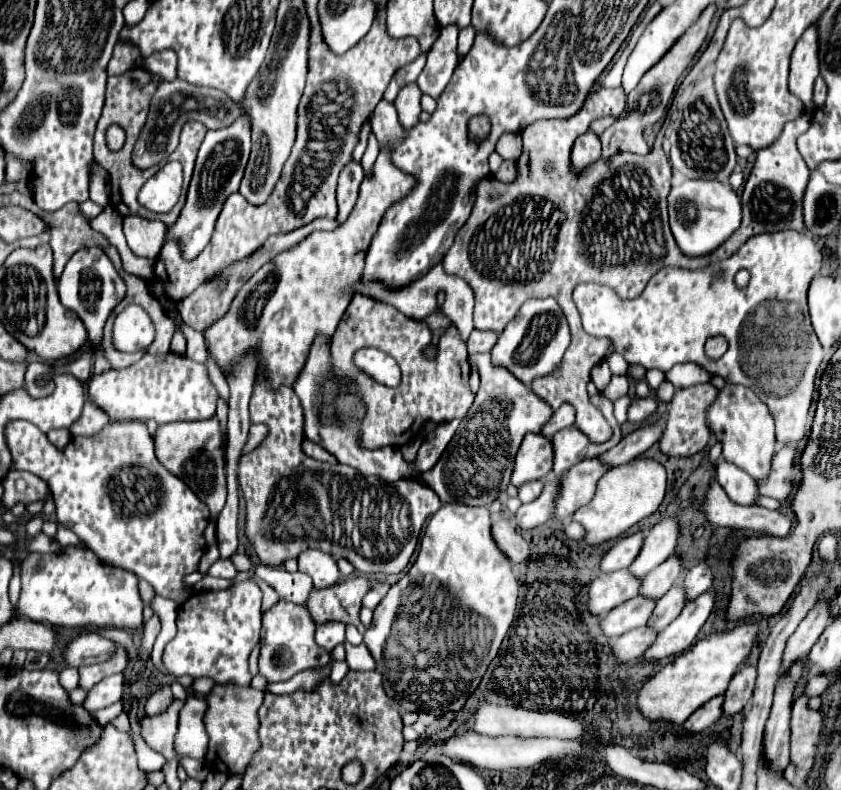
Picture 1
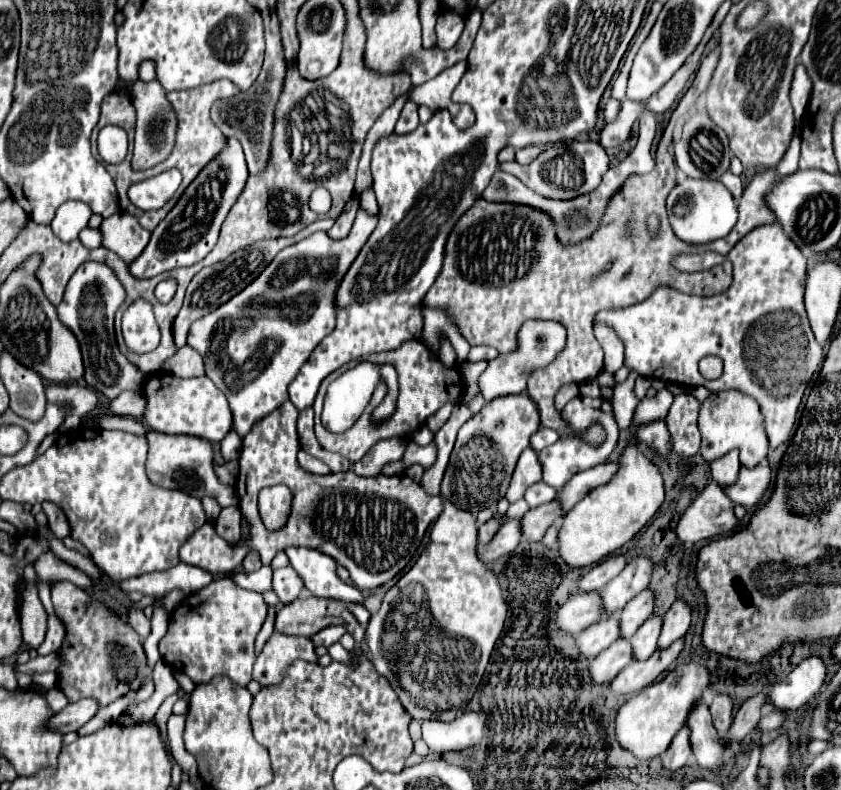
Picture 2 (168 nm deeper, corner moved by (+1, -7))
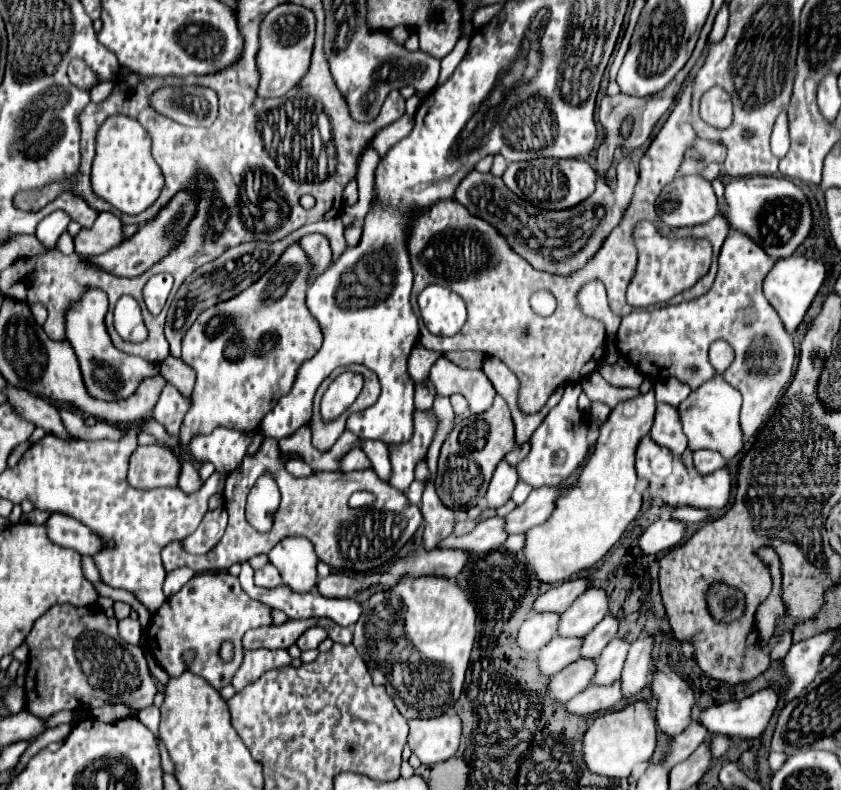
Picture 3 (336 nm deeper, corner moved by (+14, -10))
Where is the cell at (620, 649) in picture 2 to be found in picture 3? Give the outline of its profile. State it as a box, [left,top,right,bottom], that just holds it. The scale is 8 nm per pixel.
[546,660,594,702]

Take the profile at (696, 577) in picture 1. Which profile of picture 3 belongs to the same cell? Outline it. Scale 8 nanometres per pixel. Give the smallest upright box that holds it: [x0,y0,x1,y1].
[622,638,652,700]

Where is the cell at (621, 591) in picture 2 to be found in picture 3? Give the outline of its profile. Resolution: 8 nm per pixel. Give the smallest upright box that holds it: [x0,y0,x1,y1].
[558,588,608,638]

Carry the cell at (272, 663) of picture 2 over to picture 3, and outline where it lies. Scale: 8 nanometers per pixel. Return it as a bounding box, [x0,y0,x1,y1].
[232,648,292,690]

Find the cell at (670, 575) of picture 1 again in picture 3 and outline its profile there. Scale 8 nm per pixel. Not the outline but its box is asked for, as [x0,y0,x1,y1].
[580,614,618,660]

